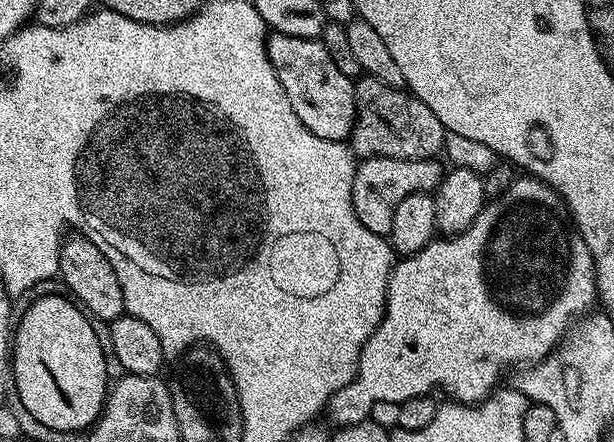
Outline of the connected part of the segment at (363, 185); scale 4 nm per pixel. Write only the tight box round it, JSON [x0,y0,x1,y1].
[353,157,445,237]

